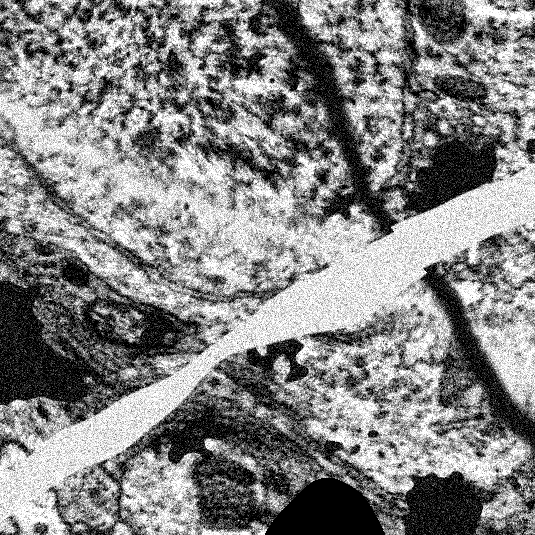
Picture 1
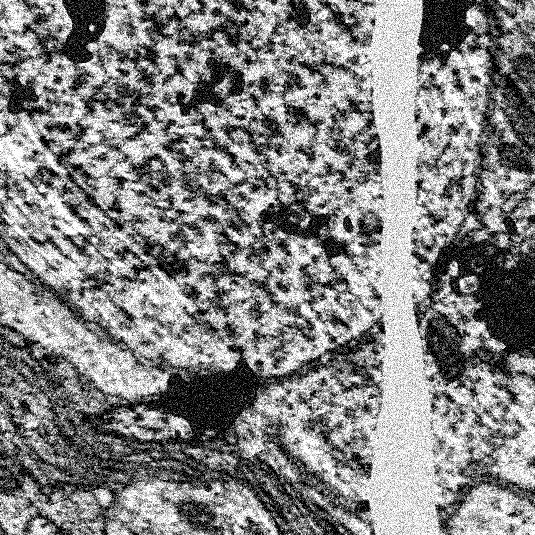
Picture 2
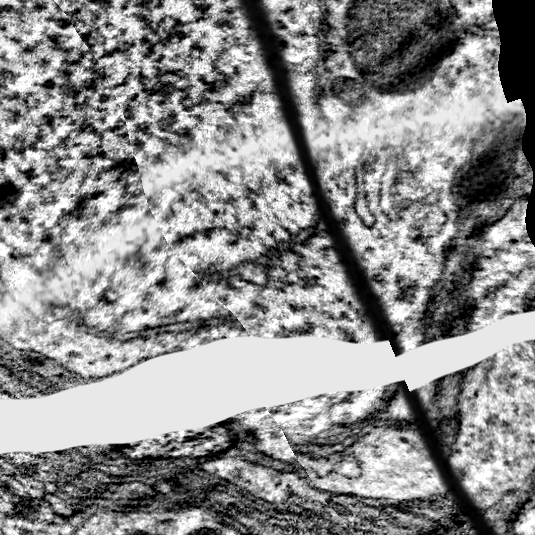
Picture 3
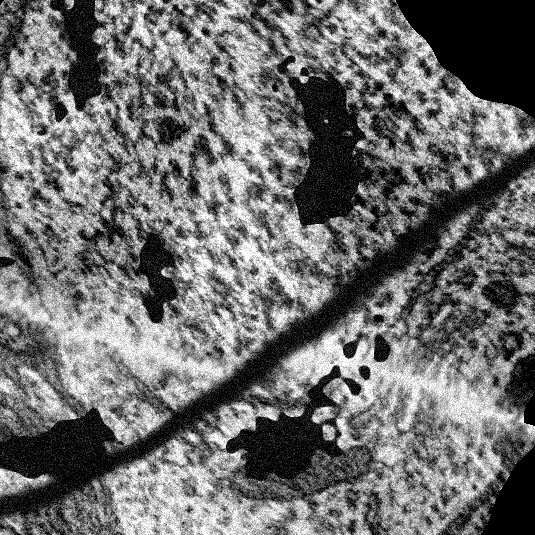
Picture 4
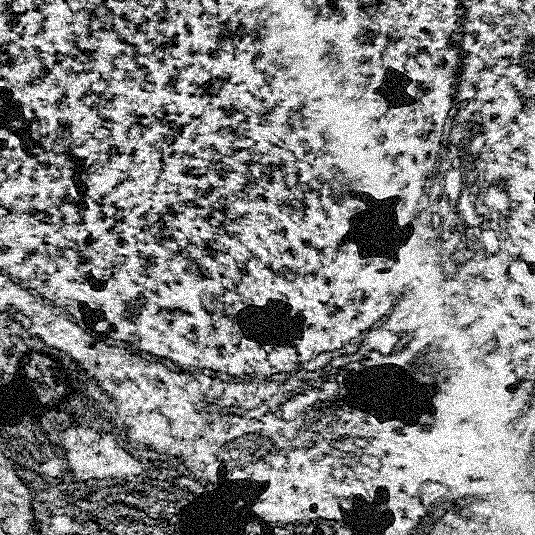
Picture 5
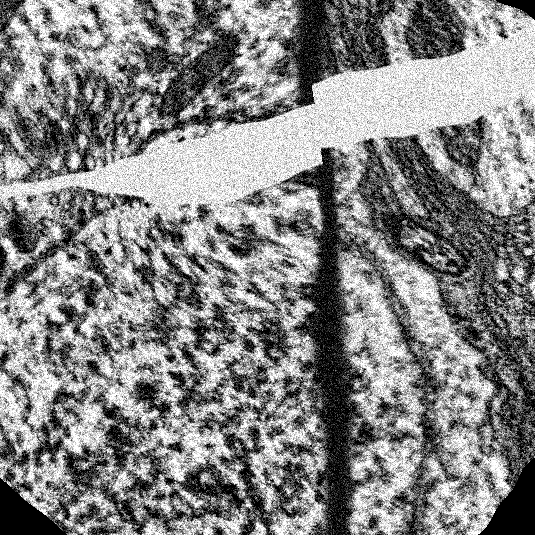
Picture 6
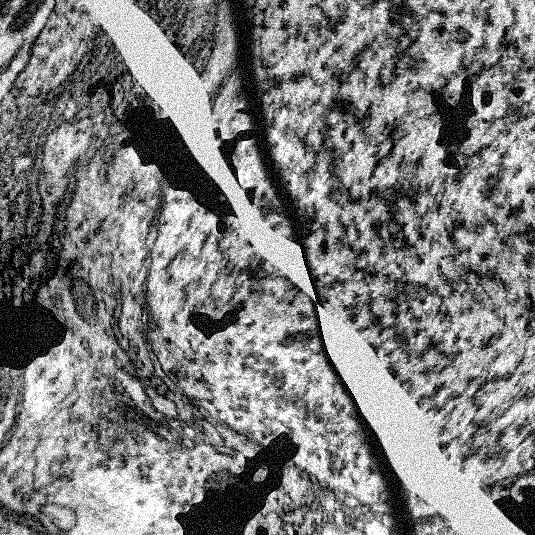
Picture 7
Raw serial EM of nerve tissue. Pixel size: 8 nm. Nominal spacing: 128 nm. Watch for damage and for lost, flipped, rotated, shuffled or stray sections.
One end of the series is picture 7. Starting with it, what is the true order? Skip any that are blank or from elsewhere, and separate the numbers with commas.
7, 5, 4, 1, 6, 2, 3

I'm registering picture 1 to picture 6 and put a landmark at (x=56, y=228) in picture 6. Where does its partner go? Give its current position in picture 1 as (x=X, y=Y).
(x=416, y=101)

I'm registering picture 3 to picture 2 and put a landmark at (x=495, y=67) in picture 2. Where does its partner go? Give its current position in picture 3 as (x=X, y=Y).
(x=334, y=12)

